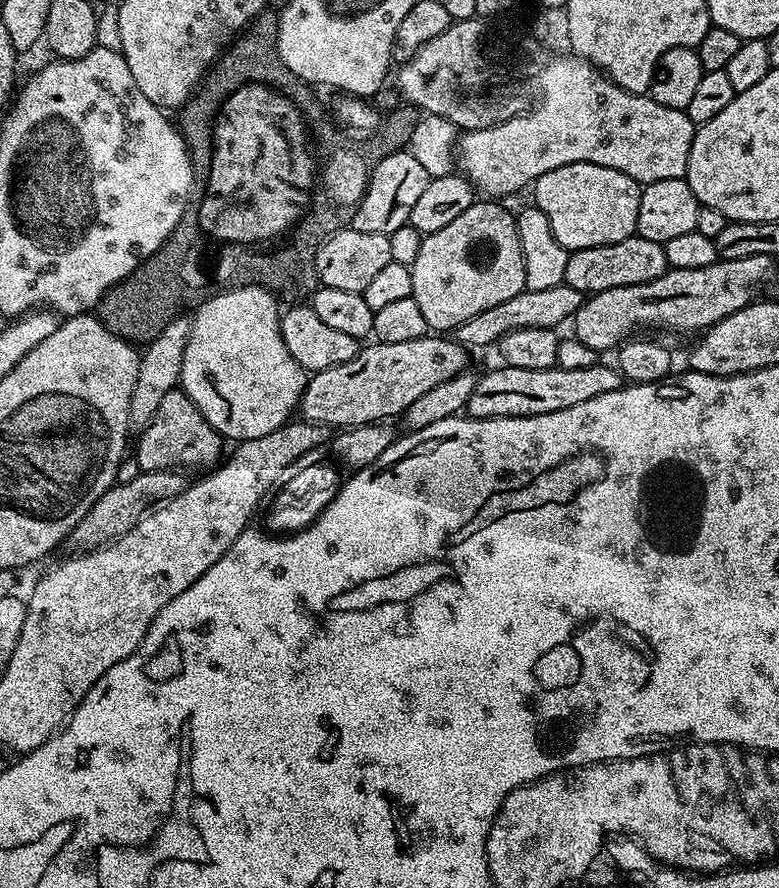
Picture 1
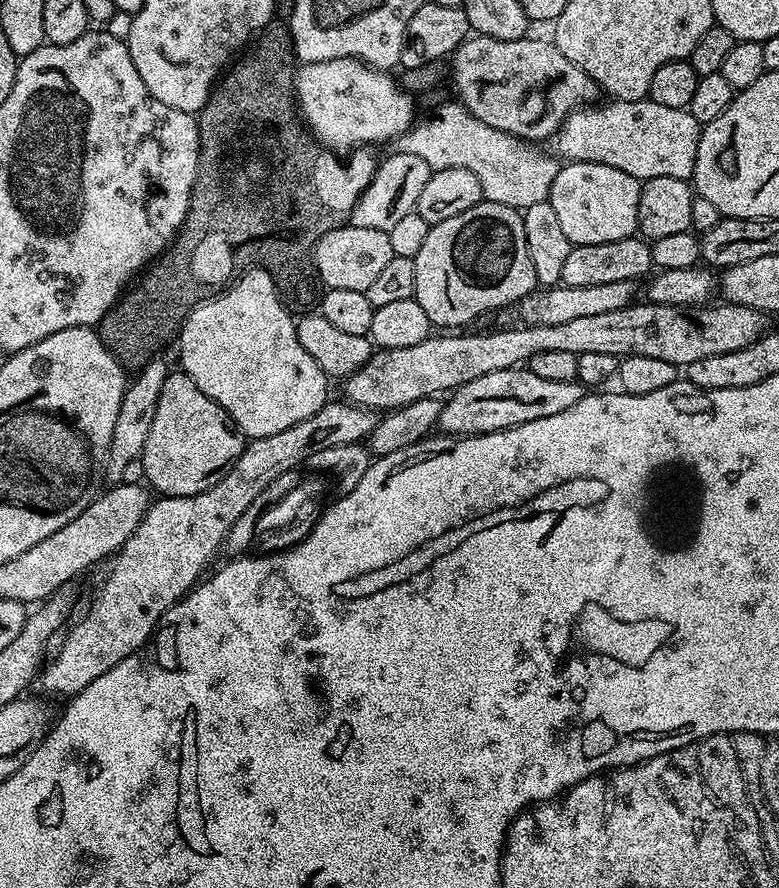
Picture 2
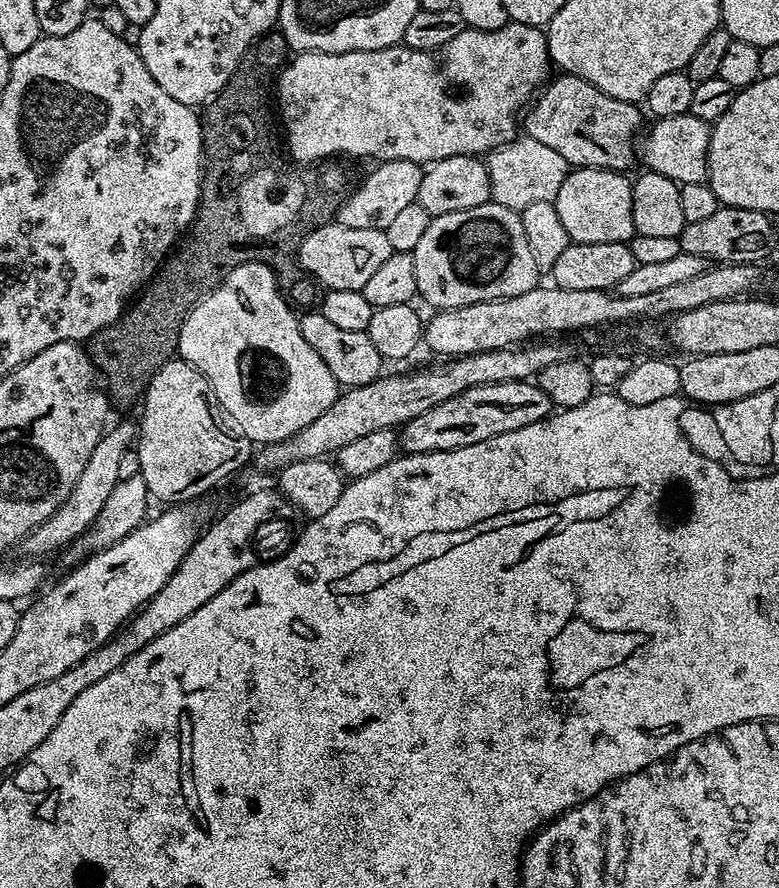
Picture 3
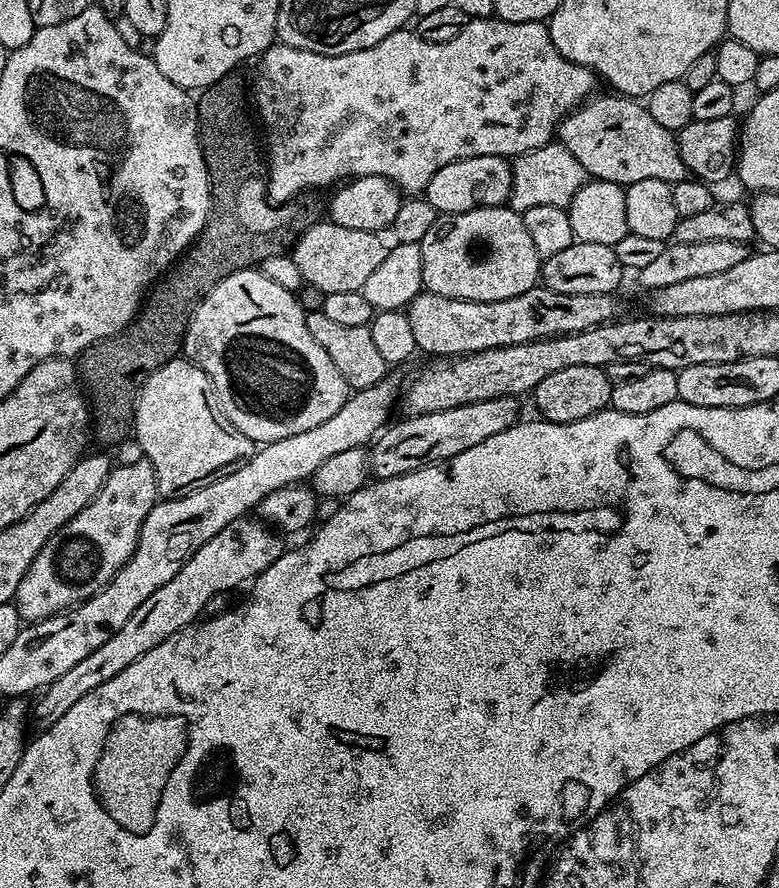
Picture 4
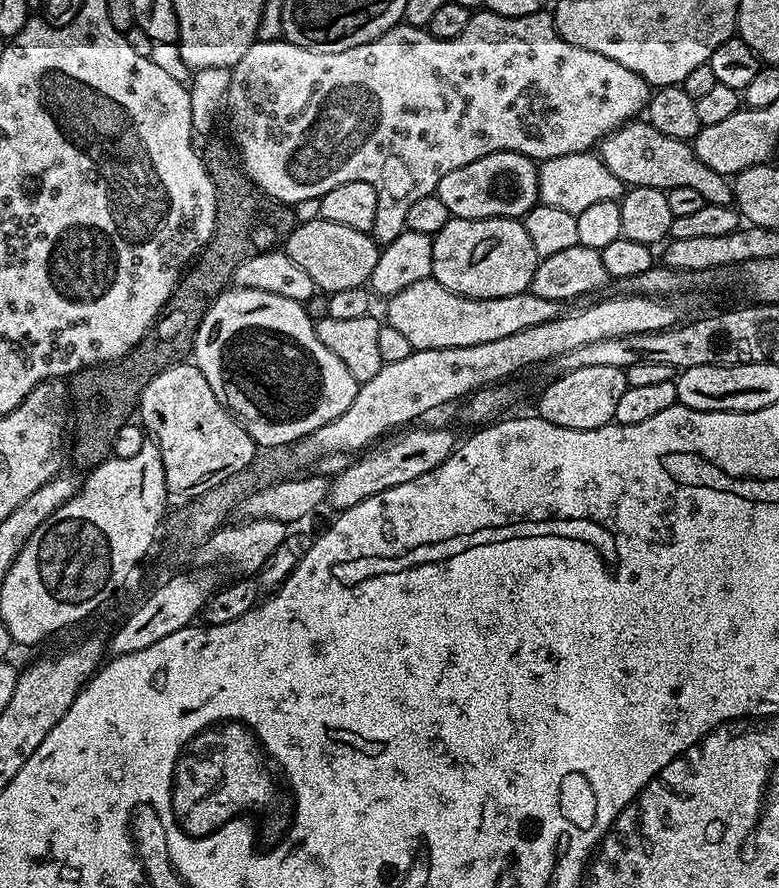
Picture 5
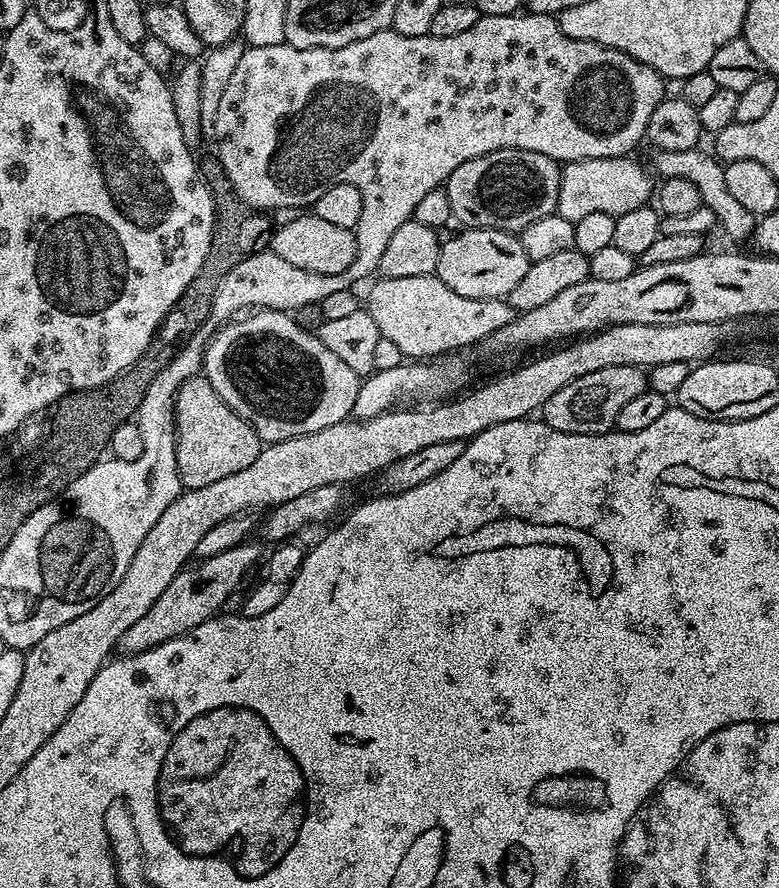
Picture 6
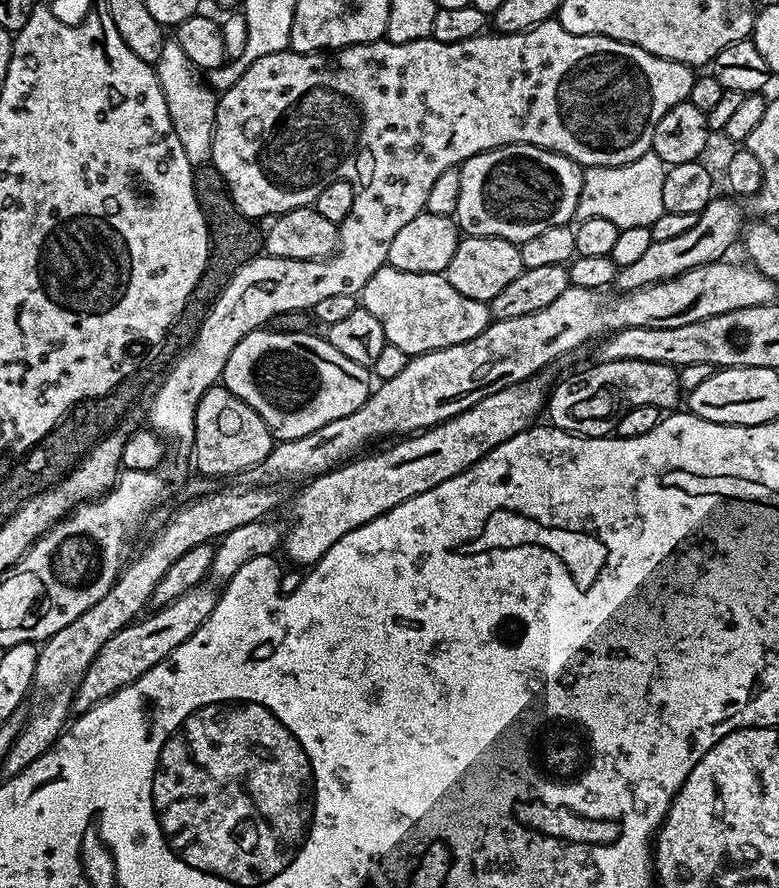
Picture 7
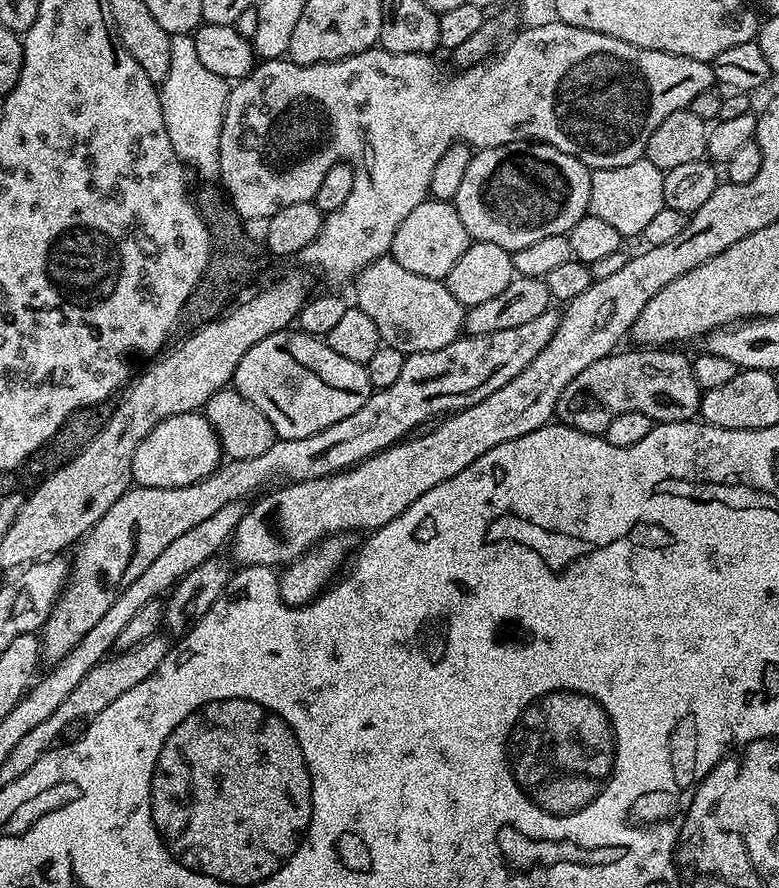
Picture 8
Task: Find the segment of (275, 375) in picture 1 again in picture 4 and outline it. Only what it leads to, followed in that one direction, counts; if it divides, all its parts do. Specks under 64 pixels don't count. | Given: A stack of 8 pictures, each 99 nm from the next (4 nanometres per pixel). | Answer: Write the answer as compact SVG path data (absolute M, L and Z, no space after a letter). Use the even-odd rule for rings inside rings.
M259 267L243 268L222 278L209 290L208 295L200 301L196 311L193 312L192 320L188 323L188 332L184 336L183 355L193 364L197 364L210 378L226 418L230 418L230 422L234 422L234 426L238 430L242 430L242 434L246 434L246 438L256 441L260 446L278 442L278 438L290 438L290 434L302 434L305 430L310 430L312 427L326 422L326 418L334 418L334 414L338 414L338 410L342 410L342 406L350 395L346 378L342 378L342 374L338 374L338 370L334 366L334 362L330 362L326 350L322 350L322 346L318 346L318 342L314 342L310 330L306 330L306 308L301 301L300 305L296 298L298 298L296 292L278 286L278 282L270 282L270 278L266 278L266 274Z

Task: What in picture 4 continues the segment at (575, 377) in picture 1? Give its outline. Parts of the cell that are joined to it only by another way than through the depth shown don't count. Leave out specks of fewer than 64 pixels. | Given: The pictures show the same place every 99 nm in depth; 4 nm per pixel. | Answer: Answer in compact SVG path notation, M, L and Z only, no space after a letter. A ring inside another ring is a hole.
M507 396L454 406L454 410L438 410L438 414L405 415L397 424L389 423L372 441L368 452L371 475L377 480L385 480L454 458L454 454L462 454L462 450L470 450L470 446L478 446L478 442L486 442L486 438L502 434L502 430L518 423L522 416L520 404L517 397Z

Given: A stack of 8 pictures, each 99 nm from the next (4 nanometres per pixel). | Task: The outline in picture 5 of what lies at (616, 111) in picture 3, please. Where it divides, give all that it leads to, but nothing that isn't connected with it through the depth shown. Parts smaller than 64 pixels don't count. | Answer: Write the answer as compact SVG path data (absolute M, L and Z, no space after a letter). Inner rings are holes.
M646 120L629 121L618 131L604 137L598 144L598 155L604 165L608 166L619 180L626 186L641 188L650 186L651 189L668 191L675 187L693 187L698 194L702 195L705 203L712 205L728 205L733 203L731 183L712 167L708 166L700 157L695 147L685 140L669 138L655 130L652 124Z

